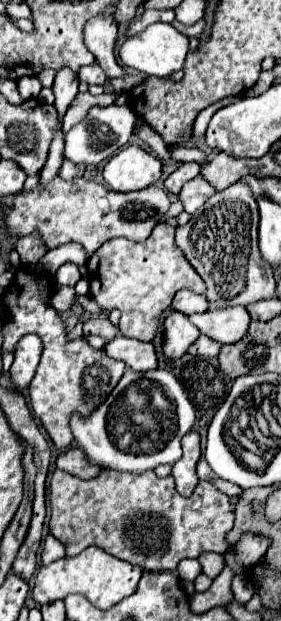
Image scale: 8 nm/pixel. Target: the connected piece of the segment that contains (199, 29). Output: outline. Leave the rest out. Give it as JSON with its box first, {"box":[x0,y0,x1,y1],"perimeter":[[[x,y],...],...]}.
{"box":[173,19,207,39],"perimeter":[[[201,19],[201,21],[199,21],[199,23],[195,23],[193,27],[185,27],[185,25],[181,25],[179,21],[173,21],[173,25],[175,25],[183,35],[201,39],[201,37],[203,37],[203,31],[205,31],[205,27],[207,27],[207,21],[205,21],[205,19]]]}

